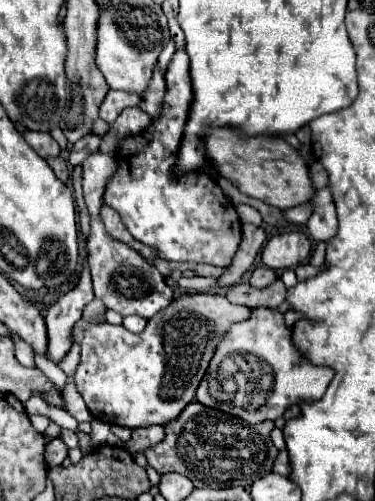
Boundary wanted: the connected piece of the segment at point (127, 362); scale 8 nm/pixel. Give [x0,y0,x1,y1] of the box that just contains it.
[71,293,251,429]

